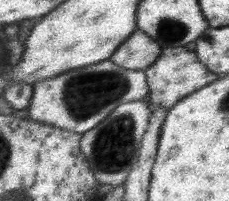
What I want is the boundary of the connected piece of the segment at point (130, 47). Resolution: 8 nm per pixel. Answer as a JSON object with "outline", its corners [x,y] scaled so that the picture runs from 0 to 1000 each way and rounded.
{"outline":[[[607,144],[485,294],[572,348],[642,348],[703,289],[716,249],[694,209]]]}

